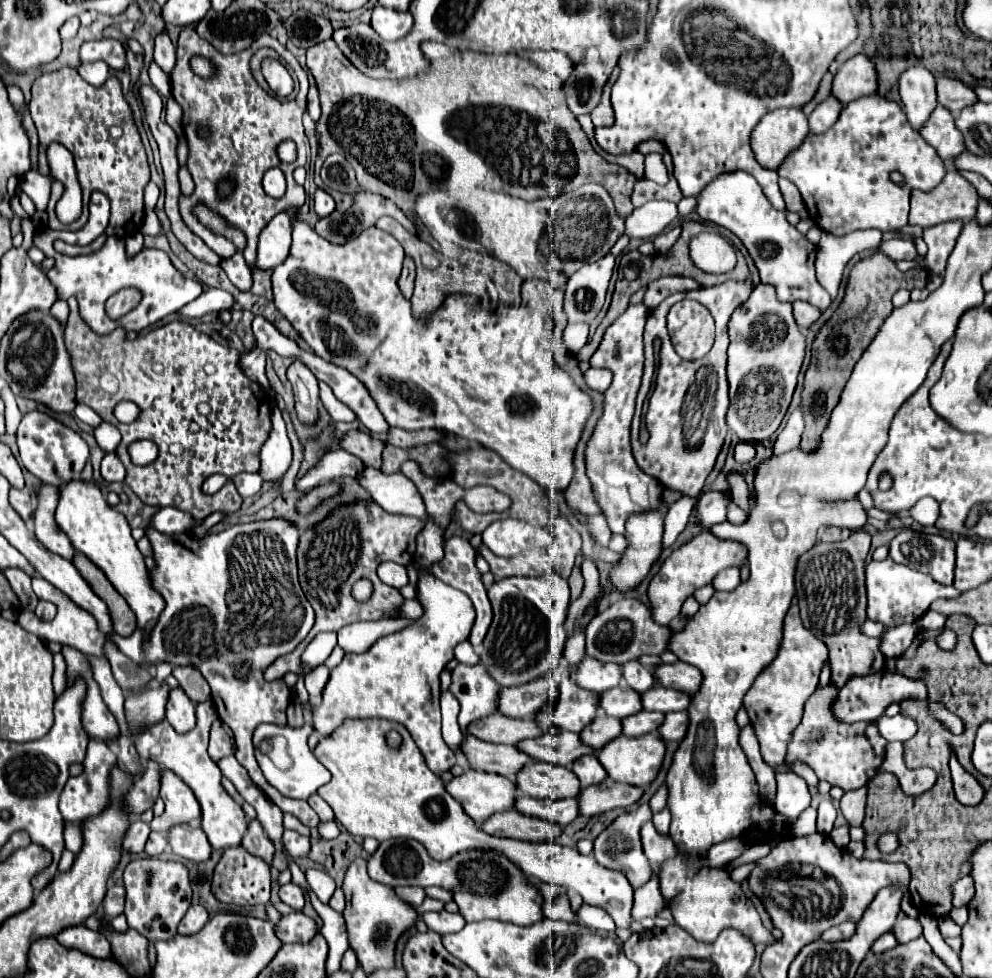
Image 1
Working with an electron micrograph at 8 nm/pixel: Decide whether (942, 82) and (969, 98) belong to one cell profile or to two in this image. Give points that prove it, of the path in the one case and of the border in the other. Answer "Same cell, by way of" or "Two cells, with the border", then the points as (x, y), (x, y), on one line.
Same cell, by way of (955, 95)

